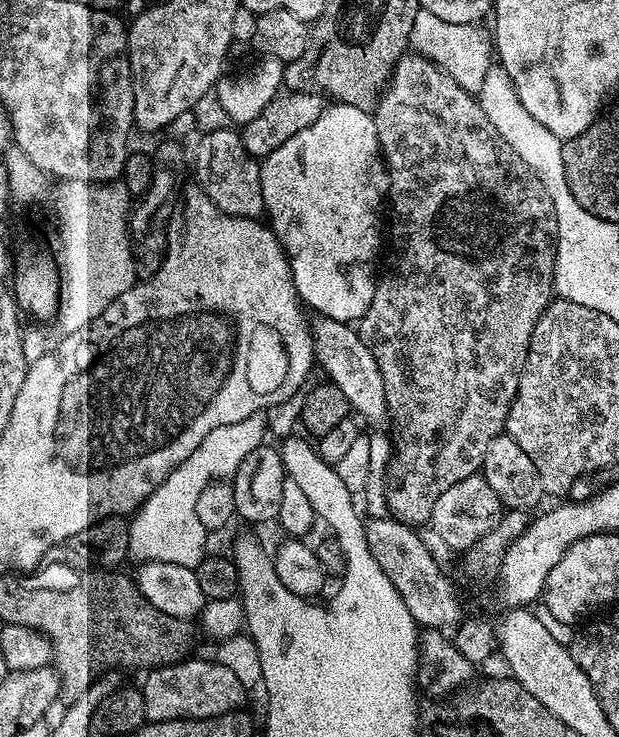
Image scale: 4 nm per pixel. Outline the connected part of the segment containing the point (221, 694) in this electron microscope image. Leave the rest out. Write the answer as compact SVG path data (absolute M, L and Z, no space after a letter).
M185 658L171 666L151 669L142 683L144 715L153 720L201 720L235 712L246 696L238 674L211 658Z

